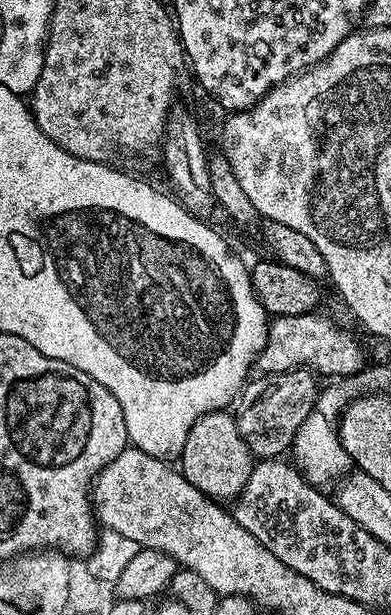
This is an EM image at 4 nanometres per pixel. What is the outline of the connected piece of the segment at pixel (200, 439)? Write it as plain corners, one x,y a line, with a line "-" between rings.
222,410
203,414
195,426
191,426
191,434
187,434
187,442
183,442
179,463
181,476
206,498
214,502
233,502
247,486
247,478
251,478
255,457
239,434
236,419

